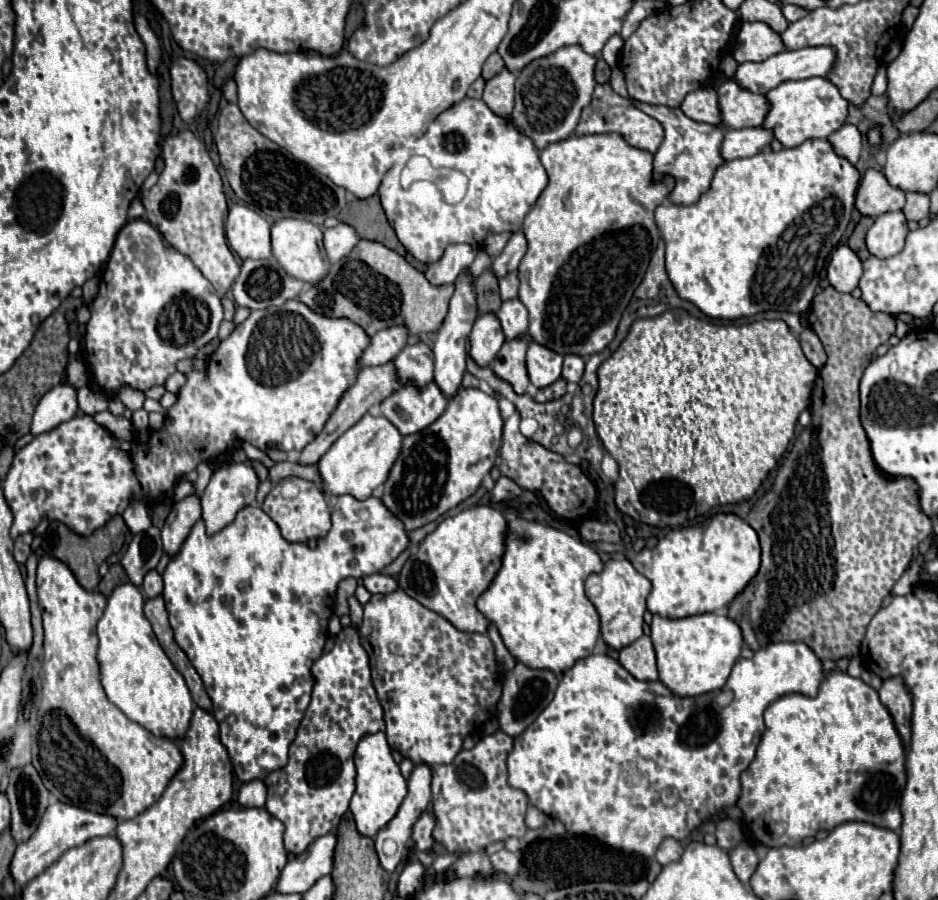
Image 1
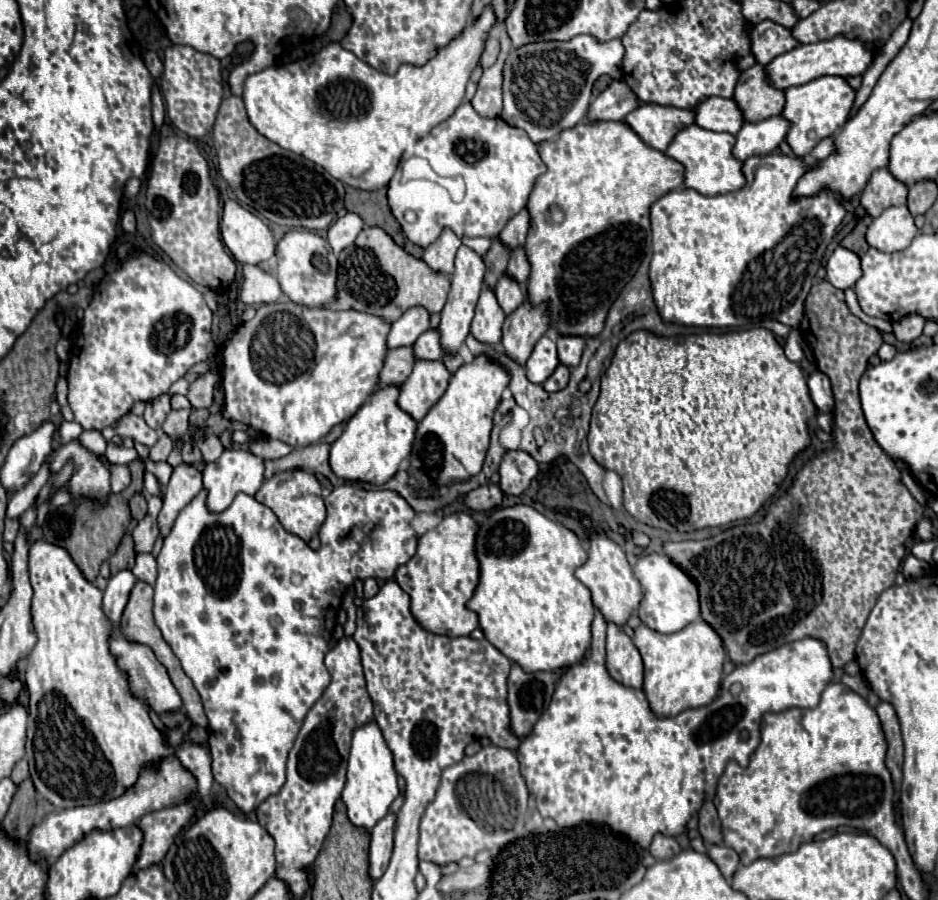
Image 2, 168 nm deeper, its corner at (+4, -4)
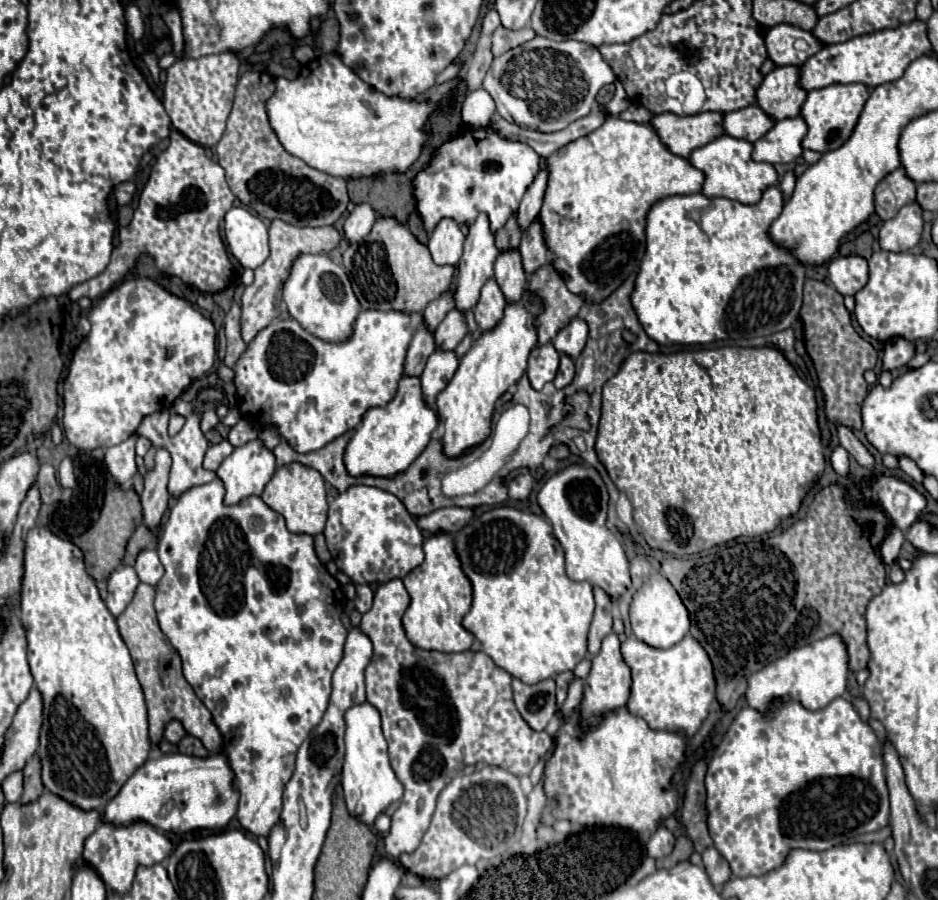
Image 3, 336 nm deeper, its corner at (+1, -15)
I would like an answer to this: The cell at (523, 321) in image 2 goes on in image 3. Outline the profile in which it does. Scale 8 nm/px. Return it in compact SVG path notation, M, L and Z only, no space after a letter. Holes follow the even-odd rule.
M546 254L546 264L542 264L534 274L528 276L528 288L542 296L546 308L542 314L536 318L536 328L538 328L538 346L554 340L558 334L558 328L566 324L566 320L572 320L580 308L586 302L584 294L572 294L566 288L566 282L562 274L554 268L552 264L554 254Z

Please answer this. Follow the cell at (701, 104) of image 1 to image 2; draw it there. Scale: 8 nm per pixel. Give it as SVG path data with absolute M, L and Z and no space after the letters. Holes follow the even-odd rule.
M707 97L693 111L695 111L695 125L709 131L735 135L743 125L743 115L739 113L733 99Z

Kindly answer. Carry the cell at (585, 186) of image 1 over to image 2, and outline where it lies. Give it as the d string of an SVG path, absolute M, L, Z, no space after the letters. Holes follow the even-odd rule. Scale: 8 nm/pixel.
M601 121L597 125L579 123L565 129L557 139L539 143L539 155L547 171L535 183L527 201L531 219L525 253L531 265L527 279L527 299L533 307L549 303L551 329L563 337L597 337L607 313L623 287L637 273L641 259L651 251L651 205L669 191L683 185L683 165L665 153L645 145L623 121Z

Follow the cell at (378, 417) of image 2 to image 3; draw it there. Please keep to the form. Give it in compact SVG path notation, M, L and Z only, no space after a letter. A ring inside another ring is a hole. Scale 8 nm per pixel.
M402 376L396 396L382 408L370 408L358 428L354 430L352 440L346 446L344 462L346 470L352 476L394 476L410 466L410 462L426 448L432 432L438 428L440 416L436 408L428 406L422 394L420 378Z

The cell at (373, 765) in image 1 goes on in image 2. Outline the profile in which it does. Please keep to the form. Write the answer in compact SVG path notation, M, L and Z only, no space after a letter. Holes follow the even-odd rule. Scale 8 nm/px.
M377 723L363 725L355 729L351 741L351 755L347 767L347 783L343 789L343 803L347 807L347 815L355 827L373 829L387 813L395 797L399 795L397 787L397 771L393 767L393 755L381 735Z

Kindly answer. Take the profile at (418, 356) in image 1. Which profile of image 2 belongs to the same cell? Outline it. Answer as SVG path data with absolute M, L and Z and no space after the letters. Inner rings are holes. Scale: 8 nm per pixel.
M437 329L423 333L413 343L413 355L415 355L417 361L441 361L443 359L443 351L441 351L441 345L439 345Z

